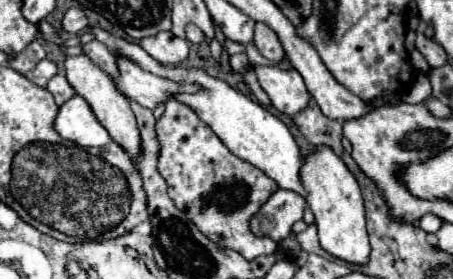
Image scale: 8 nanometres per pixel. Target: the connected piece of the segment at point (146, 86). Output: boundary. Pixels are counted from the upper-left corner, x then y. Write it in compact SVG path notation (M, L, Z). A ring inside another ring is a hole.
M120 56L118 66L120 66L120 78L116 78L118 90L130 100L150 110L154 110L158 104L164 104L168 98L176 94L182 94L182 92L194 94L202 90L198 84L180 84L168 78L160 78L152 72L146 72L124 56Z

